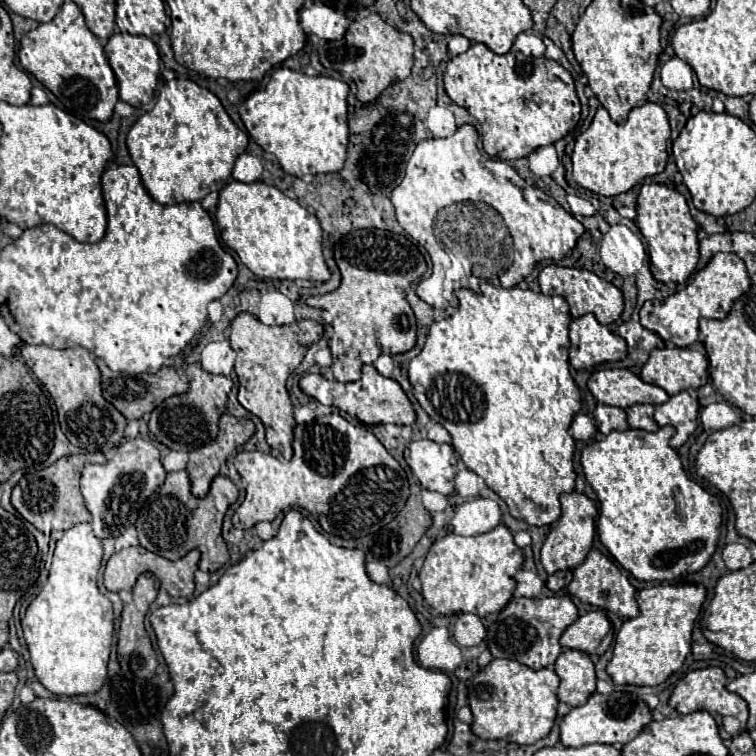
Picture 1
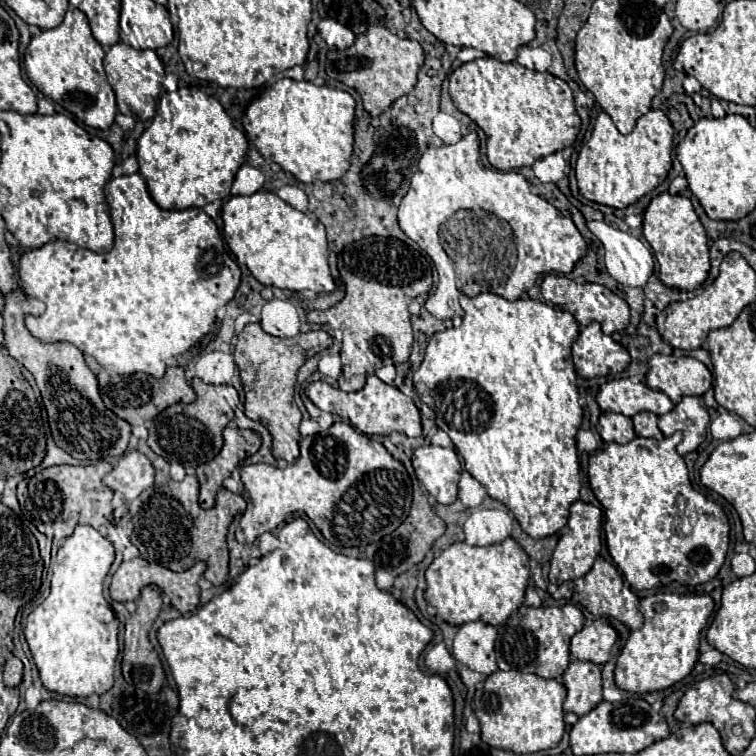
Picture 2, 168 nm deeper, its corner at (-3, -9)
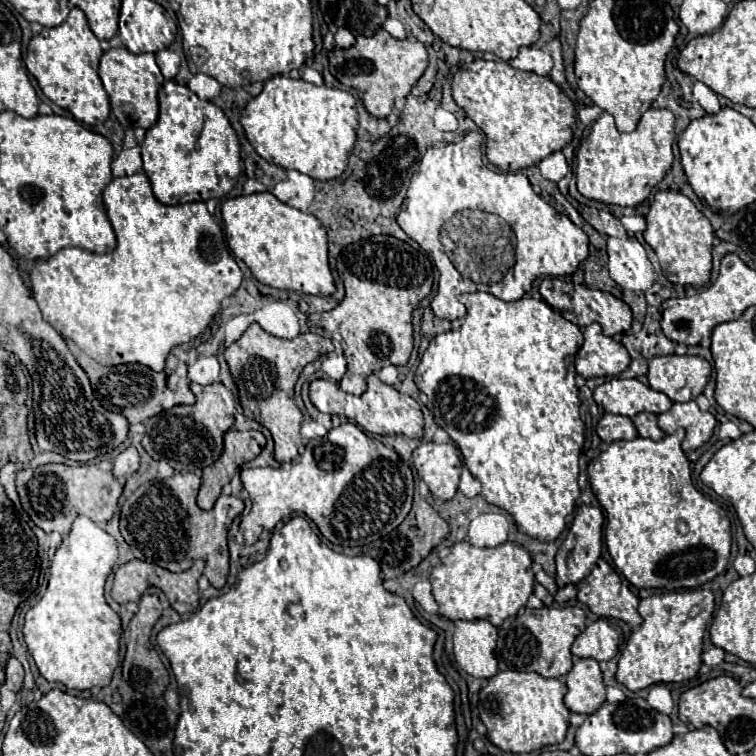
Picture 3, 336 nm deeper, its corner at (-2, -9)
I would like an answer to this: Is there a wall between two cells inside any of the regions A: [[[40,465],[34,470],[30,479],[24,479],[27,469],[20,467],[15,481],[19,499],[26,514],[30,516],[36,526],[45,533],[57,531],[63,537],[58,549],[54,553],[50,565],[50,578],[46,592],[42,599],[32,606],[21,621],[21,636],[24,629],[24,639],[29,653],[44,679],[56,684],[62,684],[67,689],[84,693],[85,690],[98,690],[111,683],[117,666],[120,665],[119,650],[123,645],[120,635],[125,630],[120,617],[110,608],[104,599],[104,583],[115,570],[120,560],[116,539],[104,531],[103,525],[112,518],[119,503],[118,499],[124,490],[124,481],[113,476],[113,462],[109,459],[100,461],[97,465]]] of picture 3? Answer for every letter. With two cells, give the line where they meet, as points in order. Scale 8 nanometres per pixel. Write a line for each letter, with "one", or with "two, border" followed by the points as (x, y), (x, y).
A: two, border (102, 525), (88, 516), (78, 515), (73, 519), (69, 531), (62, 536)

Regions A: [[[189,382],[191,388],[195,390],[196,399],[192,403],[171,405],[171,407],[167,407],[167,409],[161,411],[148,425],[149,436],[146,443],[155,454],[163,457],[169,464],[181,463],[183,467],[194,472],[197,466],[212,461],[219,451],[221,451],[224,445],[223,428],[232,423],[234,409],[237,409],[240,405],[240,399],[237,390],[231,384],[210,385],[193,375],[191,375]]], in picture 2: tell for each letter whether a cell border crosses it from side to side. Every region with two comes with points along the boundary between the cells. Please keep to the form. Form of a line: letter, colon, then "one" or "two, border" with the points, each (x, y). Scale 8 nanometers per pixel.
A: one

